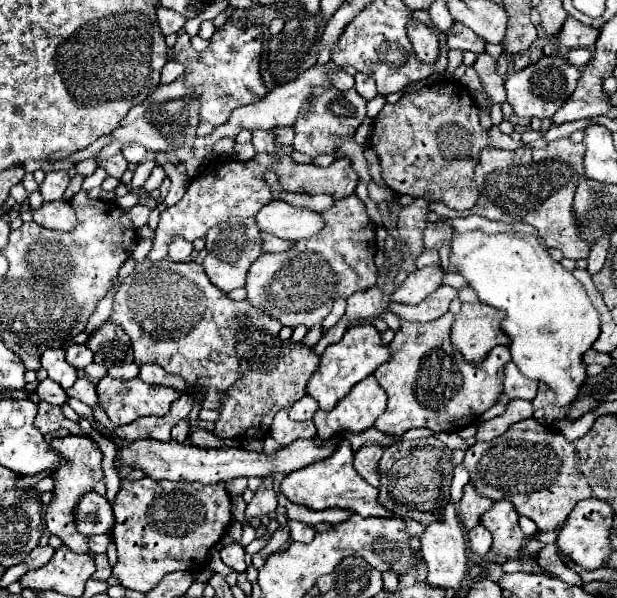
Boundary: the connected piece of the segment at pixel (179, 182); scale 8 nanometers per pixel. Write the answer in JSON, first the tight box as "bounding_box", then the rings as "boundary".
{"bounding_box":[156,152,190,207],"boundary":[[[160,152],[160,154],[156,154],[156,162],[158,162],[160,166],[164,166],[164,170],[166,170],[168,178],[170,178],[170,182],[172,182],[172,184],[170,184],[169,193],[163,202],[168,207],[173,206],[185,194],[190,178],[188,178],[188,176],[184,176],[184,174],[178,174],[178,172],[176,172],[176,166],[172,166],[172,164],[168,162],[168,158],[166,158],[162,152]]]}

